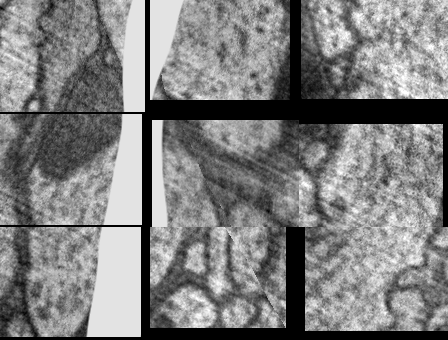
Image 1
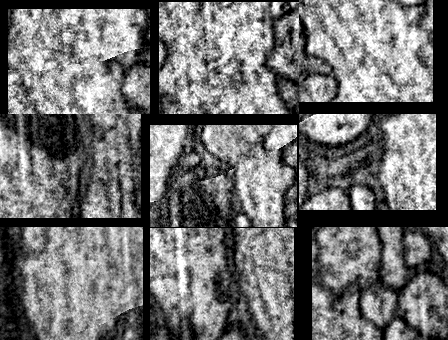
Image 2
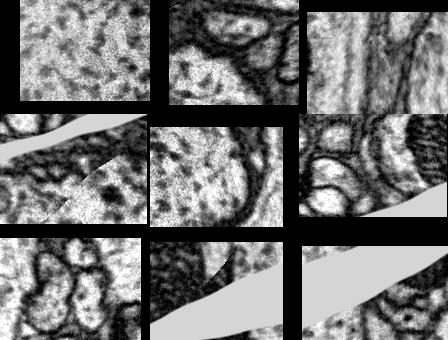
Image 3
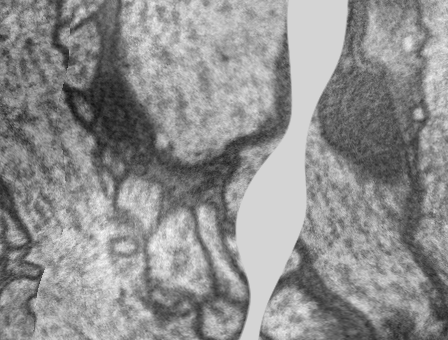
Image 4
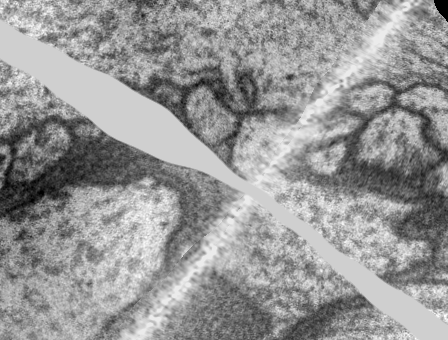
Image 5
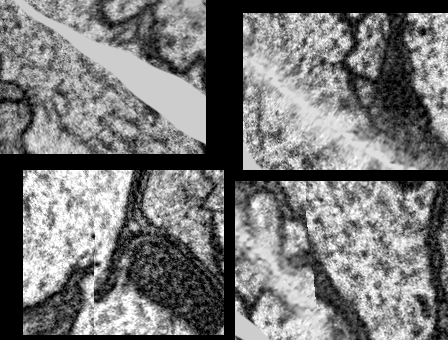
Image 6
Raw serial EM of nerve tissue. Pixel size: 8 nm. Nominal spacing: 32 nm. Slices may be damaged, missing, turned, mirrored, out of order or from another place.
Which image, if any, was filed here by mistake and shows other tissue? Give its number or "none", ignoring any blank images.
3

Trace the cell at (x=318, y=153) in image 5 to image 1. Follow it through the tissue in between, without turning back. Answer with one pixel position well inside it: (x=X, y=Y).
(x=195, y=258)

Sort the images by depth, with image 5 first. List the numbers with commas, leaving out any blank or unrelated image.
5, 4, 2, 6, 1

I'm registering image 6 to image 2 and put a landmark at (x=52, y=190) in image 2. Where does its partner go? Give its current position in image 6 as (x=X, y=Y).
(x=403, y=219)

